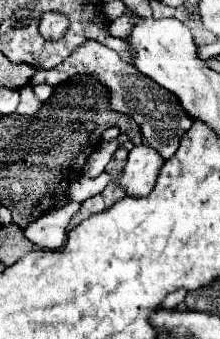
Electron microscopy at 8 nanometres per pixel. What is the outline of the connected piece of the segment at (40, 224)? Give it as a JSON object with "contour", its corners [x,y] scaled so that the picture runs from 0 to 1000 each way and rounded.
{"contour":[[[314,596],[305,608],[250,614],[195,637],[177,637],[159,655],[141,655],[114,673],[114,690],[141,714],[195,726],[195,732],[277,732],[295,714],[295,673],[323,649],[323,637],[359,619],[359,596]]]}

